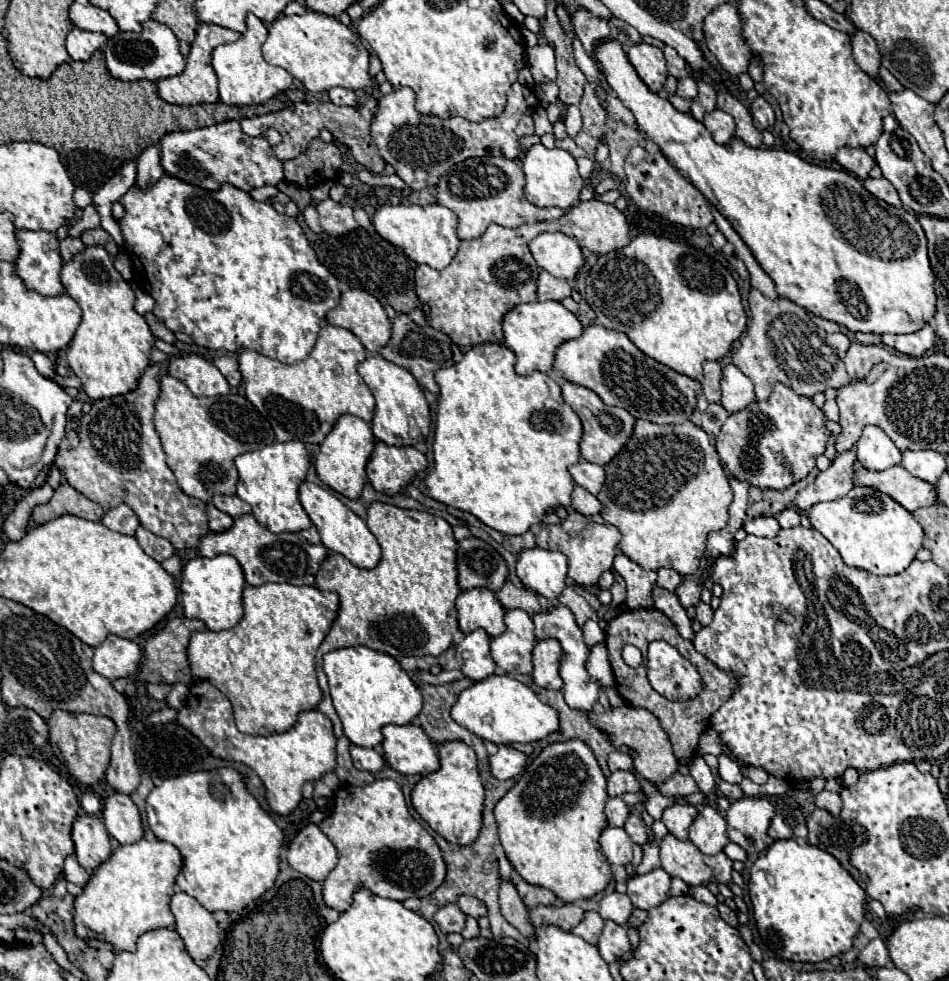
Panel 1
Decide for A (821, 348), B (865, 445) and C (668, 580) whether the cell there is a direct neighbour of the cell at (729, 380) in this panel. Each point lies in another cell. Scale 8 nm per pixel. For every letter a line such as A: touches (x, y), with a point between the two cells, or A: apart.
A: touches (746, 377)
B: apart
C: apart

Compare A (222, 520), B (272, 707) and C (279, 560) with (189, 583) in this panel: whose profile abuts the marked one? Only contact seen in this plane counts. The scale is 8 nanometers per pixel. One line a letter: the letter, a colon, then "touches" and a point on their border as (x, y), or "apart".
A: apart
B: touches (238, 620)
C: touches (230, 555)

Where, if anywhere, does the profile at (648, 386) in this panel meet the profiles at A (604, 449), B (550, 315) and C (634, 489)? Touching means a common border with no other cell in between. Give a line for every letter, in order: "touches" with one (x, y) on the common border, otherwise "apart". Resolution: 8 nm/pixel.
A: touches (598, 396)
B: touches (562, 343)
C: touches (663, 423)

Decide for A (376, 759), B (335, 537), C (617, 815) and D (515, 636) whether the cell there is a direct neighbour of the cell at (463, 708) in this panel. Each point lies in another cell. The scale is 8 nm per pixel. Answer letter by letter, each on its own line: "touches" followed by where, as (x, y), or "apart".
A: apart
B: apart
C: apart
D: touches (511, 675)

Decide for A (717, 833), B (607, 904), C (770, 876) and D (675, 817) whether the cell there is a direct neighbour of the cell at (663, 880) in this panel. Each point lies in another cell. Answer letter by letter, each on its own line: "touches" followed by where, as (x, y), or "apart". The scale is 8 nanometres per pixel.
A: apart
B: touches (630, 900)
C: apart
D: apart

